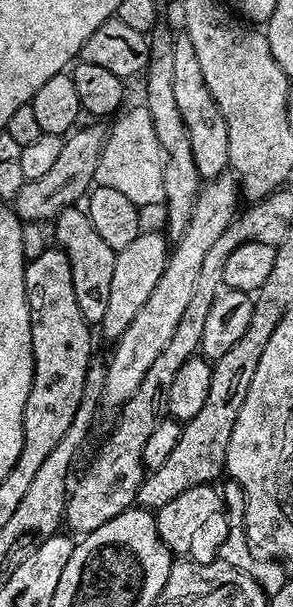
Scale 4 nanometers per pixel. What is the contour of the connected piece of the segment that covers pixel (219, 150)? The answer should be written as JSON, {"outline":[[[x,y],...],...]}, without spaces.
{"outline":[[[185,33],[175,38],[172,49],[172,90],[176,96],[176,105],[180,108],[180,117],[184,117],[184,125],[188,129],[188,141],[192,141],[192,157],[196,161],[199,176],[206,181],[212,180],[223,174],[230,162],[228,125],[208,85],[204,83],[204,73],[196,58],[196,49],[192,49],[192,41]]]}

